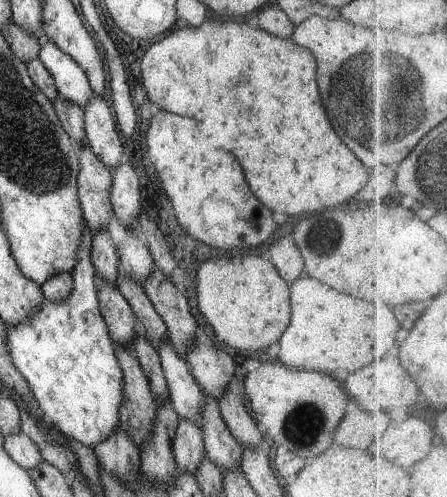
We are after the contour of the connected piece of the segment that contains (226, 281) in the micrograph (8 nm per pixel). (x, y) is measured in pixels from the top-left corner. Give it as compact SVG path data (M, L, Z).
M265 256L215 258L196 270L197 306L213 328L214 342L257 354L279 341L290 324L290 286Z

